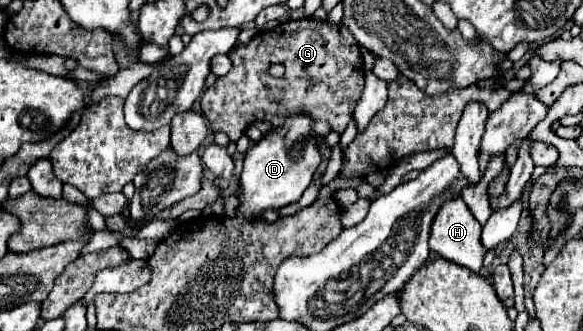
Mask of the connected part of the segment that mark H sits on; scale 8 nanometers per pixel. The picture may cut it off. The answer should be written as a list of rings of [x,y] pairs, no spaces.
[[[456,197],[452,201],[446,201],[438,211],[438,215],[434,217],[428,245],[430,245],[430,251],[440,255],[442,259],[448,259],[456,265],[468,267],[470,271],[478,273],[482,269],[482,259],[486,255],[486,249],[480,243],[480,231],[482,231],[482,225],[474,219],[474,215],[470,213],[462,197]]]

